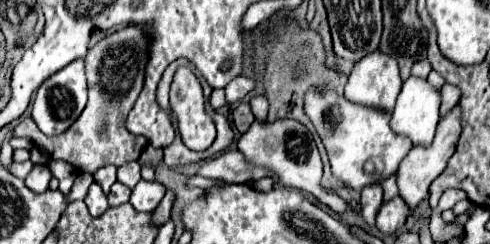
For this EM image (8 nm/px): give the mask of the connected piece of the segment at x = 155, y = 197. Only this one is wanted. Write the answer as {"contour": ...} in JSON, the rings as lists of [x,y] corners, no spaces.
{"contour":[[[140,180],[140,182],[136,184],[136,188],[132,190],[130,204],[132,204],[136,210],[140,210],[140,212],[152,212],[152,210],[156,210],[156,206],[160,204],[164,192],[166,192],[164,184],[156,182],[156,180],[152,180],[152,182]]]}

